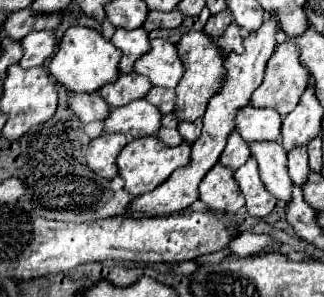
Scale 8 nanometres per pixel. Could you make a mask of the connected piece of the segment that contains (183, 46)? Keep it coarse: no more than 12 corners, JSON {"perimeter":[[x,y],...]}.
{"perimeter":[[204,32],[176,44],[184,76],[174,116],[186,144],[224,78],[220,48]]}

